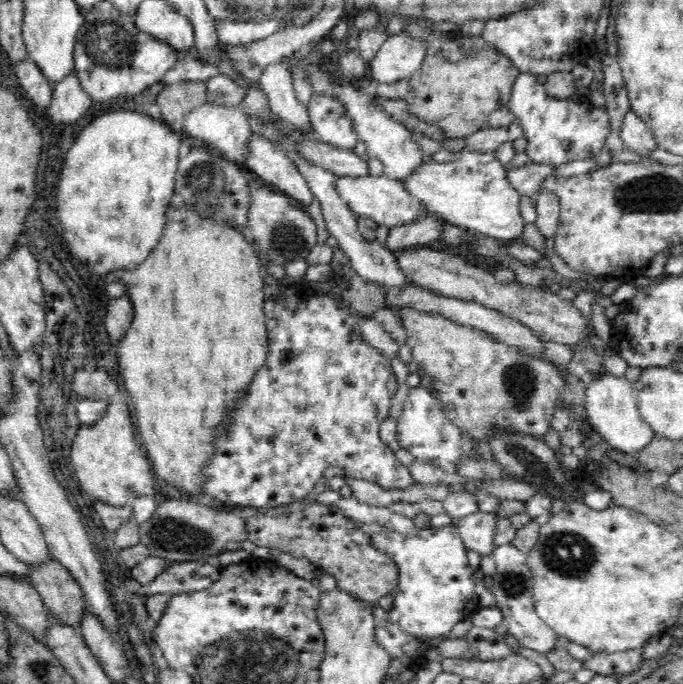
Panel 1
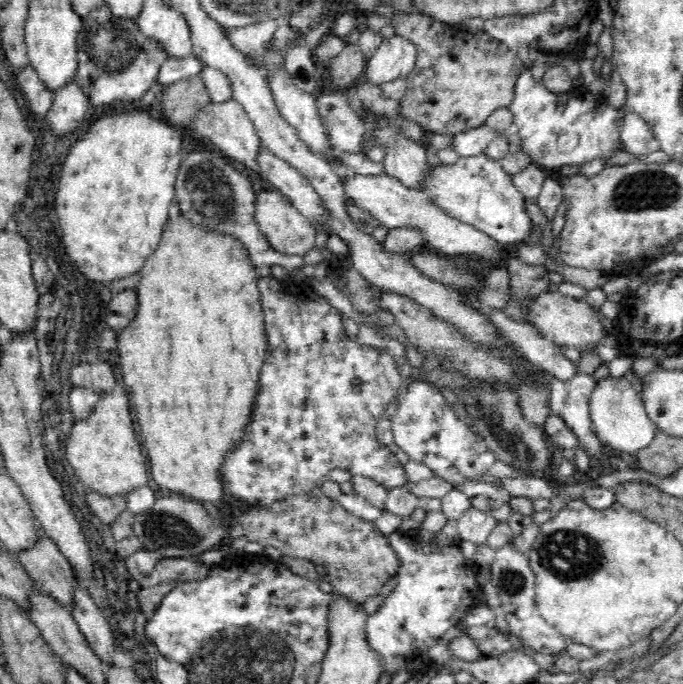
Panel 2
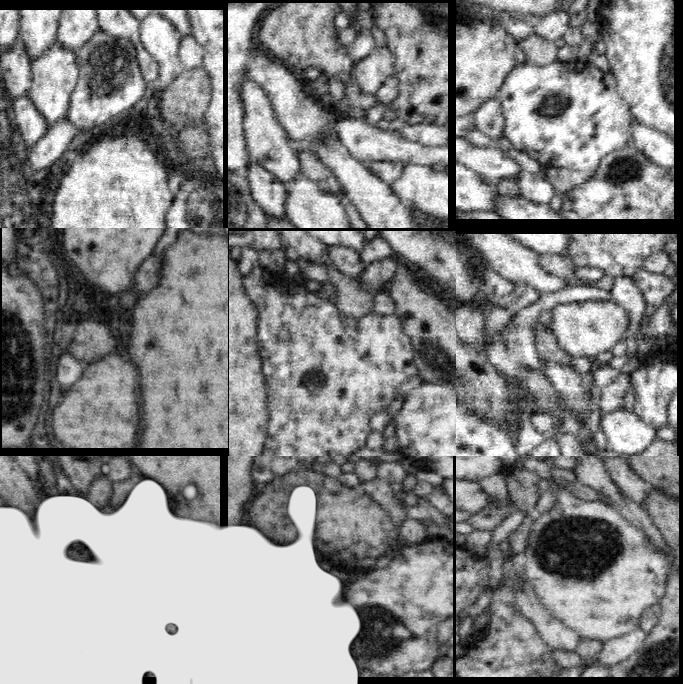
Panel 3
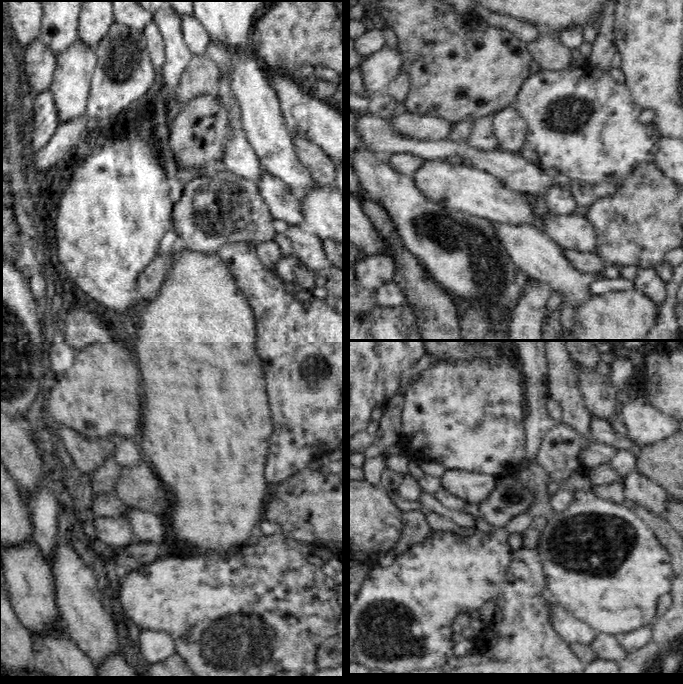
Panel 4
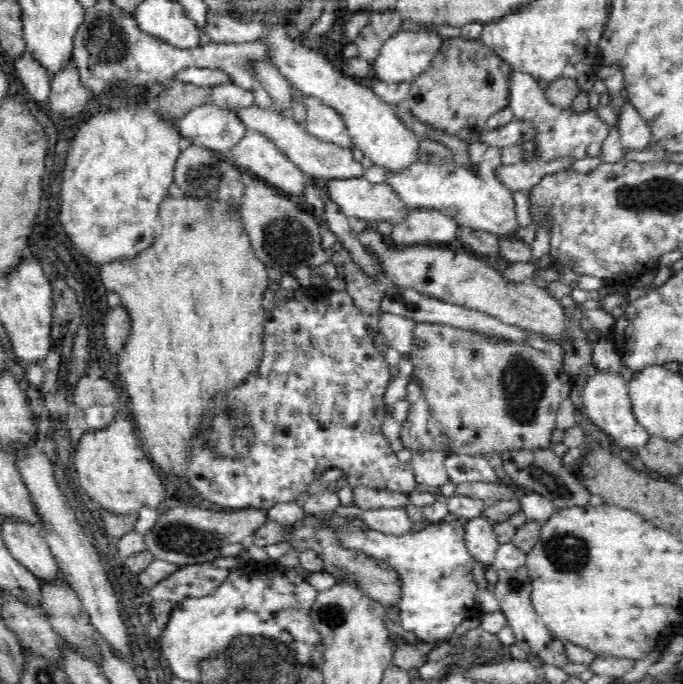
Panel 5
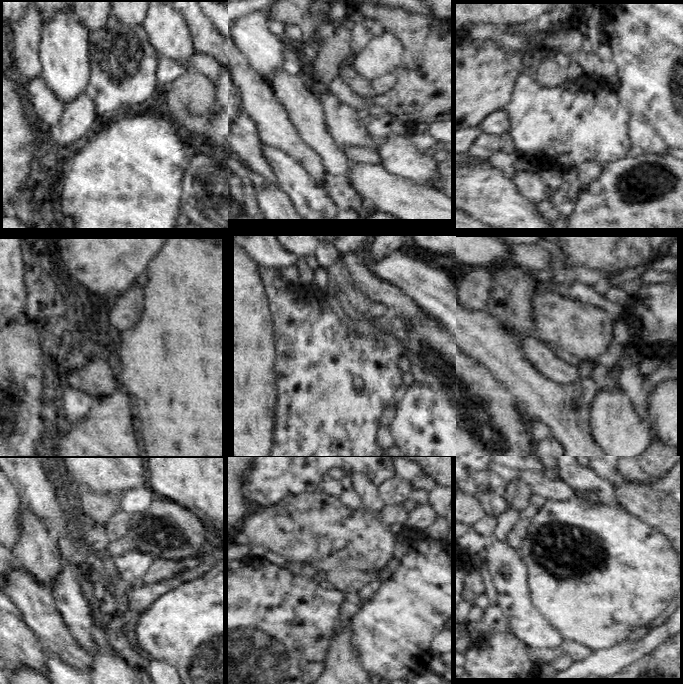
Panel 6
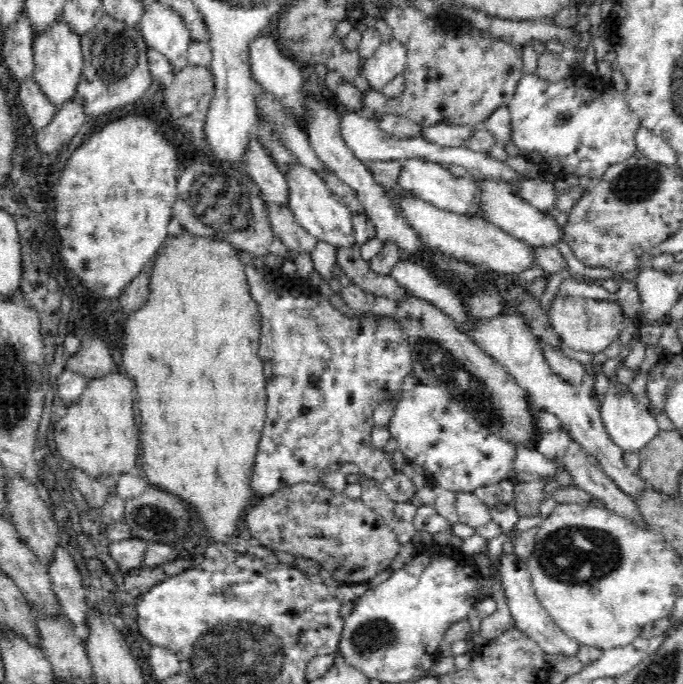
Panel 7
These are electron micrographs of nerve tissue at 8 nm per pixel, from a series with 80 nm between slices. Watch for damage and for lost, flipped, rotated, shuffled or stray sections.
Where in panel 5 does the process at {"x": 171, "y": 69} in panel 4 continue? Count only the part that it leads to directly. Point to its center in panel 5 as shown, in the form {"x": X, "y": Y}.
{"x": 161, "y": 16}

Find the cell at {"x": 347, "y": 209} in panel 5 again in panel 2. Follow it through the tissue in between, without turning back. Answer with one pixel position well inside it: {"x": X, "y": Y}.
{"x": 394, "y": 205}

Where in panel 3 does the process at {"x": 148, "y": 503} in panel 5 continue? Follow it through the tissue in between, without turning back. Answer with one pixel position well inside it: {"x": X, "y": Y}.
{"x": 99, "y": 413}

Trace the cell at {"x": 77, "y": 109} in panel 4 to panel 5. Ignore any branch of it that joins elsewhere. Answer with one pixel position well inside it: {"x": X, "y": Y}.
{"x": 52, "y": 13}

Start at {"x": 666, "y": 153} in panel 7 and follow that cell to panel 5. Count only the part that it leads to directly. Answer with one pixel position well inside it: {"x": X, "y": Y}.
{"x": 635, "y": 134}

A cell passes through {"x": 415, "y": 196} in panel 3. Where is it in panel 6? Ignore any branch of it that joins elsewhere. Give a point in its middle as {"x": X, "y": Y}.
{"x": 401, "y": 157}

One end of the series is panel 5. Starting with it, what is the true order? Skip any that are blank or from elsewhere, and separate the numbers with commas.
5, 1, 2, 6, 7, 3, 4

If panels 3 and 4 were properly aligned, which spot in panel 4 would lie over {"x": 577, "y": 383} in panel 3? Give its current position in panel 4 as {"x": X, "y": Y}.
{"x": 593, "y": 372}

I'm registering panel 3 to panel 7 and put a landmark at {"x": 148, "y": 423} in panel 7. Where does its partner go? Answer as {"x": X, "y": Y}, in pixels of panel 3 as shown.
{"x": 150, "y": 414}

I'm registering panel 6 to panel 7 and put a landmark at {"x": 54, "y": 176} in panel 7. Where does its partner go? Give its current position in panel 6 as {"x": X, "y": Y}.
{"x": 62, "y": 175}

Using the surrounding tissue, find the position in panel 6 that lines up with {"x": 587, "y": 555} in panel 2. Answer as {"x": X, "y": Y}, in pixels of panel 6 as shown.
{"x": 579, "y": 551}

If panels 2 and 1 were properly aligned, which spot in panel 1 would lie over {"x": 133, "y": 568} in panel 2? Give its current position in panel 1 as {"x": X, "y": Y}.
{"x": 133, "y": 568}

